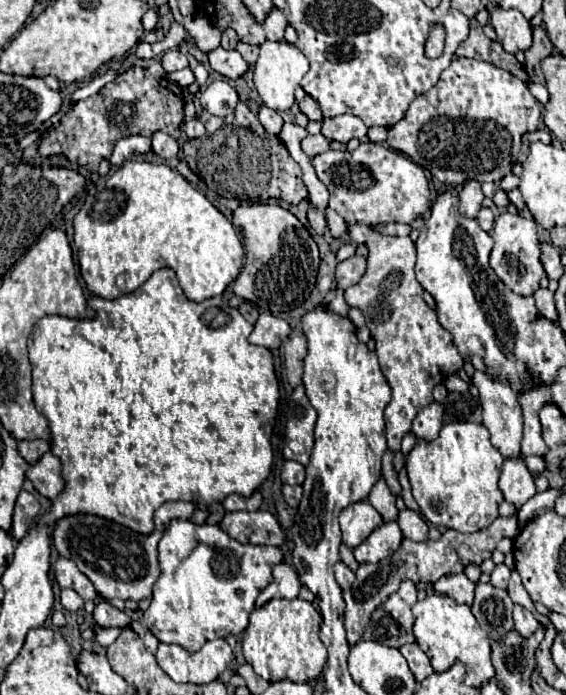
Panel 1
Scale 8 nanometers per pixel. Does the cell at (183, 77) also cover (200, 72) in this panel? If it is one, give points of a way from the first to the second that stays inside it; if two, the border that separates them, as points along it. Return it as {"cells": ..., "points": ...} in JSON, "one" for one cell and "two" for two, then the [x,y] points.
{"cells":"two","points":[[183,88],[186,88],[187,86],[194,84],[195,75],[193,71]]}

